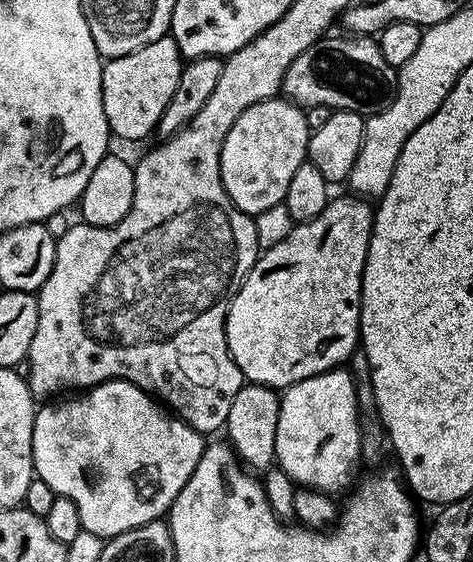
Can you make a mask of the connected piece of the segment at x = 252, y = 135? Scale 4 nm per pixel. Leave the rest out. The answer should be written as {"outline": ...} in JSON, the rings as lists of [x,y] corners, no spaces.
{"outline":[[[286,97],[261,100],[245,108],[241,116],[237,116],[233,128],[229,128],[229,136],[225,136],[219,161],[221,184],[232,204],[252,216],[265,212],[265,208],[280,205],[289,188],[289,180],[293,180],[293,172],[297,172],[297,168],[301,168],[301,164],[307,161],[307,141],[310,138],[311,129],[306,124],[304,111]]]}

